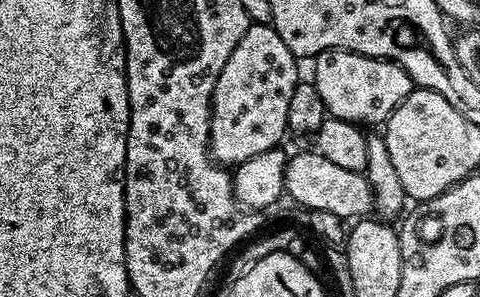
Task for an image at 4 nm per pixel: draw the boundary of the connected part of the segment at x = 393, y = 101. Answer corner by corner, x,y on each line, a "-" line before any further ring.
333,48
315,56
316,78
312,85
313,95
330,116
347,120
359,126
381,125
408,98
416,85
414,79
396,62
381,60
375,56
356,54

